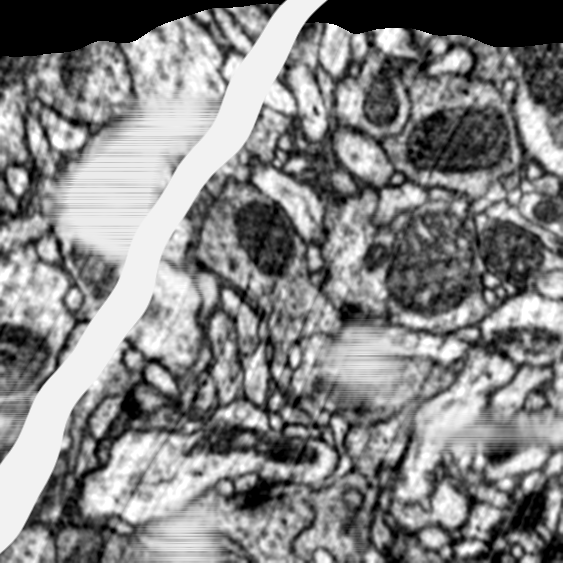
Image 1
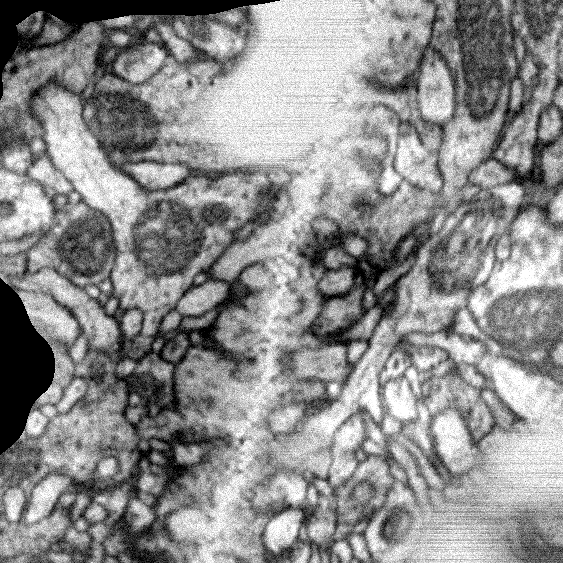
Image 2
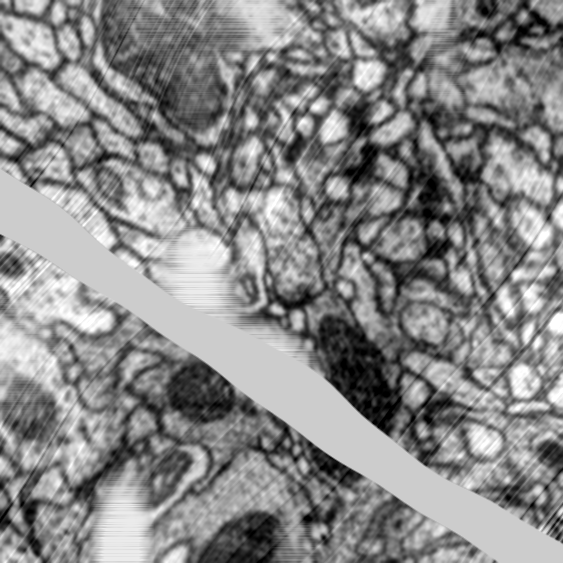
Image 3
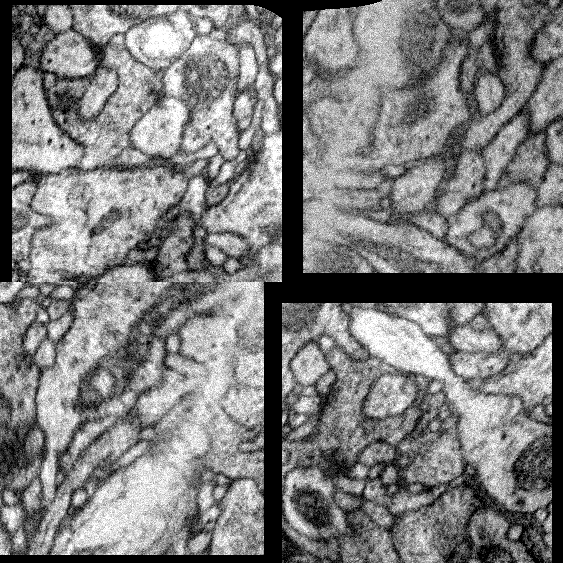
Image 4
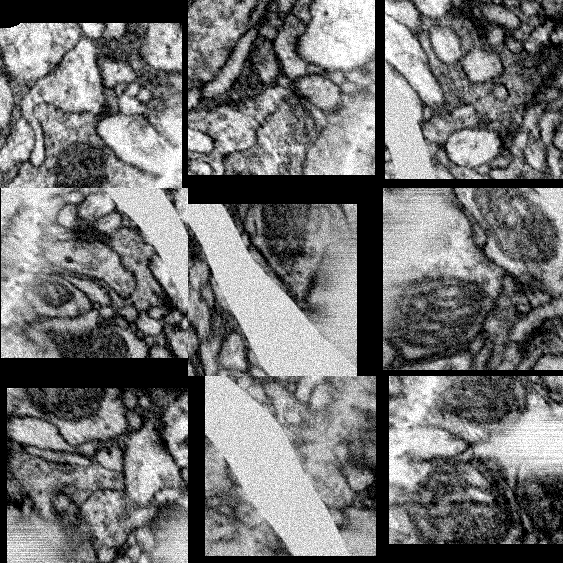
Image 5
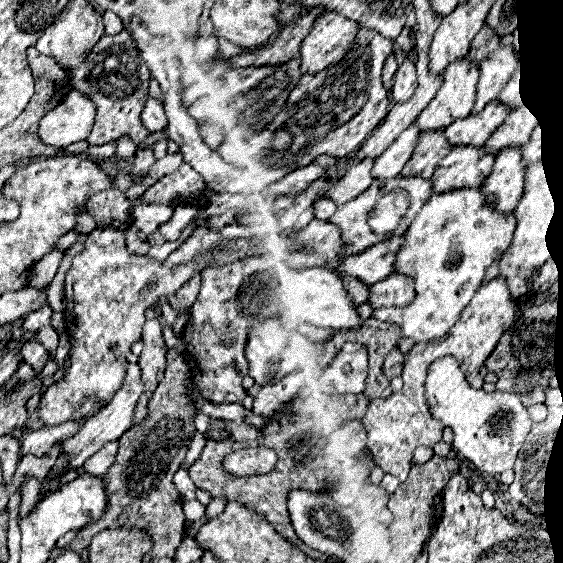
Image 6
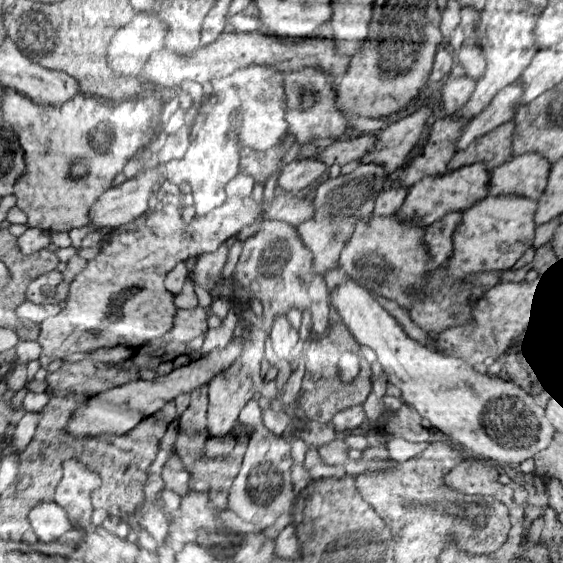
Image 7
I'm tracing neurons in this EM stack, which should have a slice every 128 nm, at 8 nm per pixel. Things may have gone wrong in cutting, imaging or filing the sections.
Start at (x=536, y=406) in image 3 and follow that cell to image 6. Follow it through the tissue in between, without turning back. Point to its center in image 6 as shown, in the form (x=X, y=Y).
(x=81, y=502)

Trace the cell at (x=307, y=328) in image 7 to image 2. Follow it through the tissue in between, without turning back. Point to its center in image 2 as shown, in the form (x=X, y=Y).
(x=425, y=358)

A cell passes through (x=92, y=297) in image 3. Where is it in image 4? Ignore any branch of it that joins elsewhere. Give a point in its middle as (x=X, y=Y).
(x=479, y=338)

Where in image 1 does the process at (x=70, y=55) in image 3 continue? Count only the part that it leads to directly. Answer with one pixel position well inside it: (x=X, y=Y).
(x=17, y=180)

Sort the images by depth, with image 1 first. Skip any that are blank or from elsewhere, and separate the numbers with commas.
1, 5, 2, 7, 4, 6, 3

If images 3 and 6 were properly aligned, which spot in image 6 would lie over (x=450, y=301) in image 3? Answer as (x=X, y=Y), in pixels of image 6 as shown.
(x=61, y=380)

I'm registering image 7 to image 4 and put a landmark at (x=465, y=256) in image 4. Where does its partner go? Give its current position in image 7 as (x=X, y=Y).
(x=386, y=234)

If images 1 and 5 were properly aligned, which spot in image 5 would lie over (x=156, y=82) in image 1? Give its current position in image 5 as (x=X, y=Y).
(x=13, y=39)

